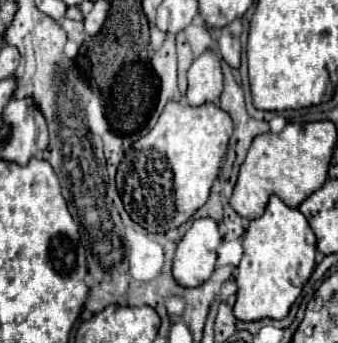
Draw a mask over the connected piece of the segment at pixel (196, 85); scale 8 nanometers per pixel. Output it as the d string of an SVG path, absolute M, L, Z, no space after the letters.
M206 50L192 62L188 70L186 100L190 106L218 102L220 92L222 92L220 58L212 50Z

